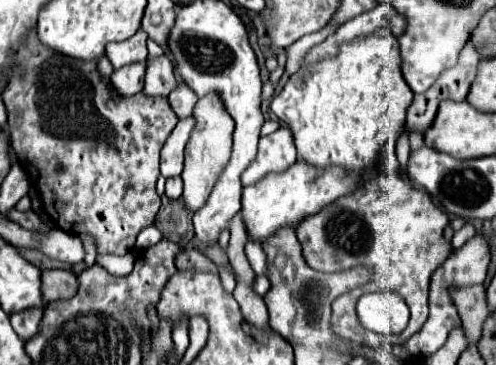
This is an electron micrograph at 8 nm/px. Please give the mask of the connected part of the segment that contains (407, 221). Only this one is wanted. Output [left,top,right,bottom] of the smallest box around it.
[296,174,452,348]

